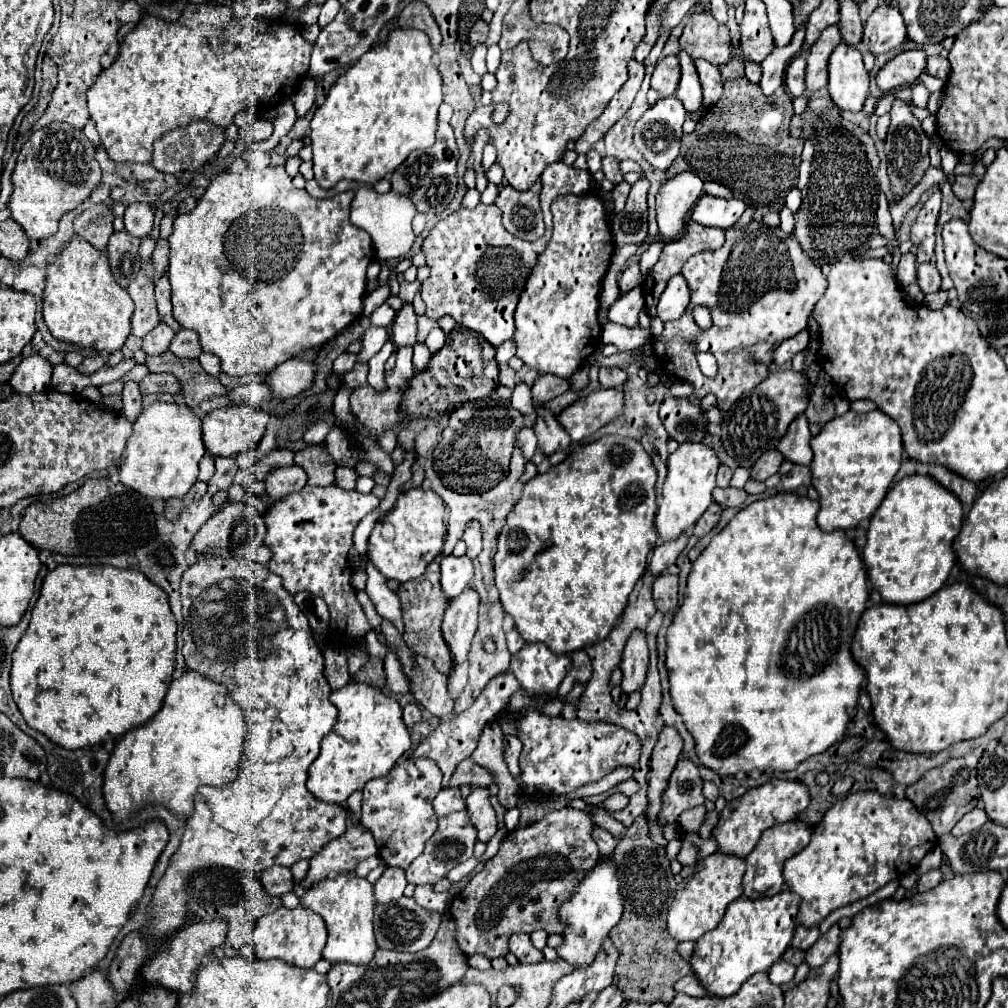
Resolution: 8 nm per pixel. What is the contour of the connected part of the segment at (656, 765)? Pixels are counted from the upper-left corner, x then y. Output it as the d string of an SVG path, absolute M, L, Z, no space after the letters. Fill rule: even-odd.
M664 726L658 742L652 750L650 758L650 774L648 774L648 810L646 810L646 820L650 828L652 840L666 848L666 838L662 836L662 824L656 820L660 812L660 796L664 794L664 788L668 788L668 776L672 774L672 768L676 768L682 752L682 738L672 726Z

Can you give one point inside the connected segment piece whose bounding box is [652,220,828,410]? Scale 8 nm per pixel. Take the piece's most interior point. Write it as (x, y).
(761, 289)

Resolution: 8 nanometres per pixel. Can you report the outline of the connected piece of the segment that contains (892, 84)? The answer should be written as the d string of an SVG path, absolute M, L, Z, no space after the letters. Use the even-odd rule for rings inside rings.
M910 50L892 58L880 72L876 74L878 88L882 92L892 92L902 86L912 86L926 68L926 52Z

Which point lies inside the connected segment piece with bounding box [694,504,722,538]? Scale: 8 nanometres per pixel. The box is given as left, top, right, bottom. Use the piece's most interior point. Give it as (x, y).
(709, 519)

